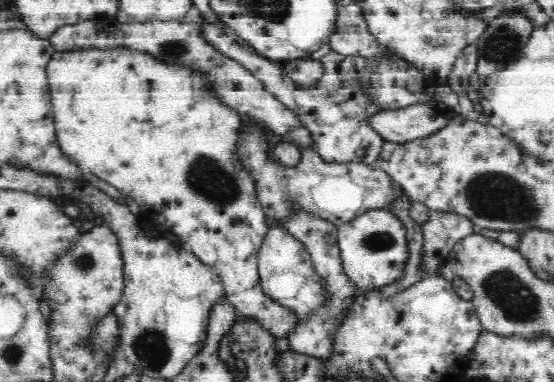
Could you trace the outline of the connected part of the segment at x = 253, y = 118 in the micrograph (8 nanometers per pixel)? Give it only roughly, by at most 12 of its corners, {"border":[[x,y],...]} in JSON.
{"border":[[86,21],[55,52],[132,50],[207,81],[263,133],[300,125],[264,83],[205,38],[202,21]]}

